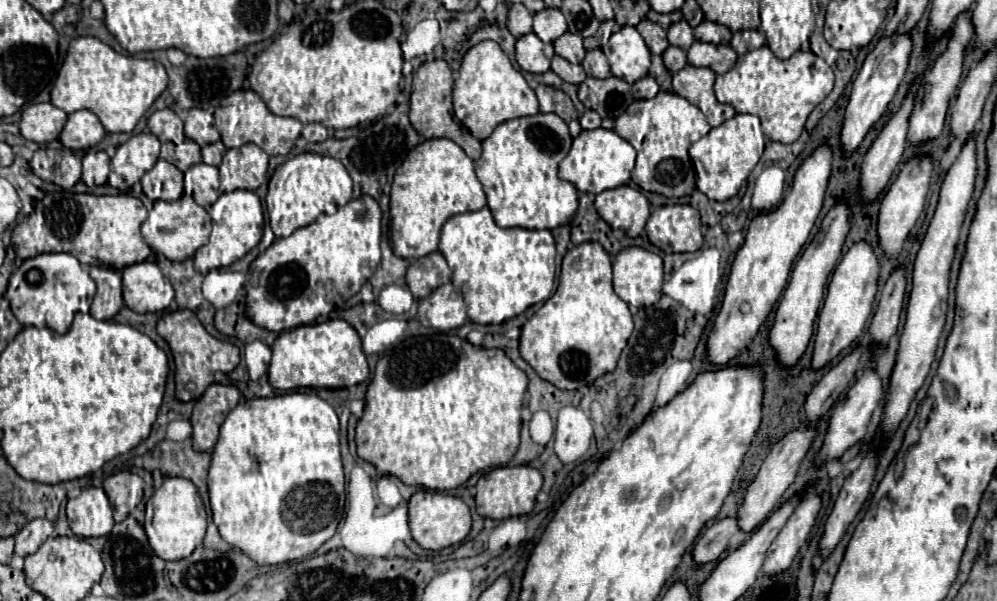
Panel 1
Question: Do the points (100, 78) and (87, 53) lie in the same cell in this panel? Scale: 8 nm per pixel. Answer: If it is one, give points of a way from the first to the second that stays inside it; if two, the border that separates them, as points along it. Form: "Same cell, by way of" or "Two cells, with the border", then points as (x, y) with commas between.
Same cell, by way of (93, 66)

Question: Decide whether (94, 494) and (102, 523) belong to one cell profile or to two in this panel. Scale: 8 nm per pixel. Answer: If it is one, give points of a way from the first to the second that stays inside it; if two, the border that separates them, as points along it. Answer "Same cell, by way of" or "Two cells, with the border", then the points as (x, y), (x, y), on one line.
Same cell, by way of (103, 509)

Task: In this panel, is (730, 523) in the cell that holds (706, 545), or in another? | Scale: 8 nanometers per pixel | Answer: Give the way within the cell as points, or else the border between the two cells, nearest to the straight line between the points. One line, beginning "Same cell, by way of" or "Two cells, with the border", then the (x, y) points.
Same cell, by way of (705, 541)

